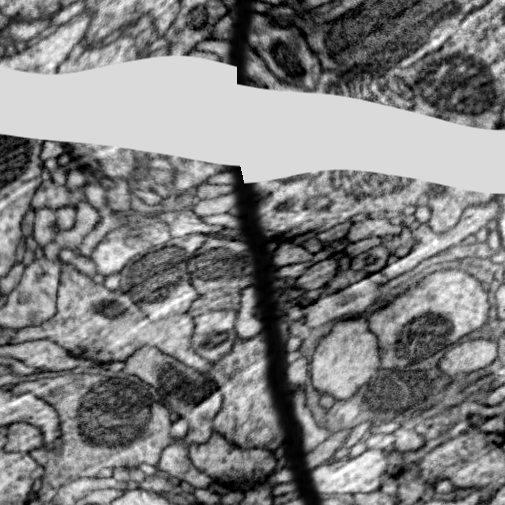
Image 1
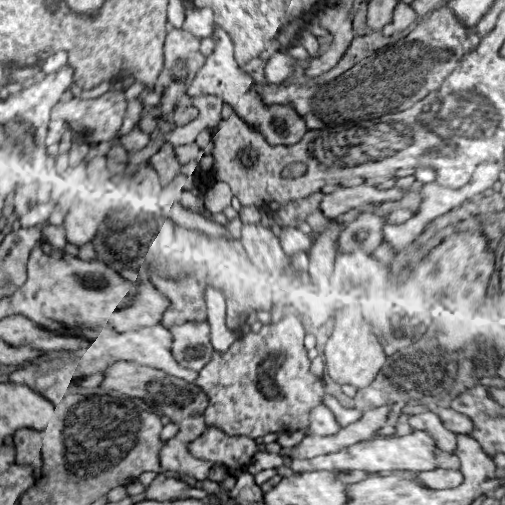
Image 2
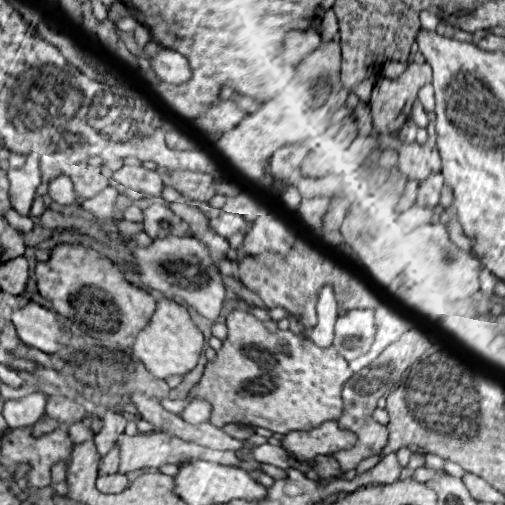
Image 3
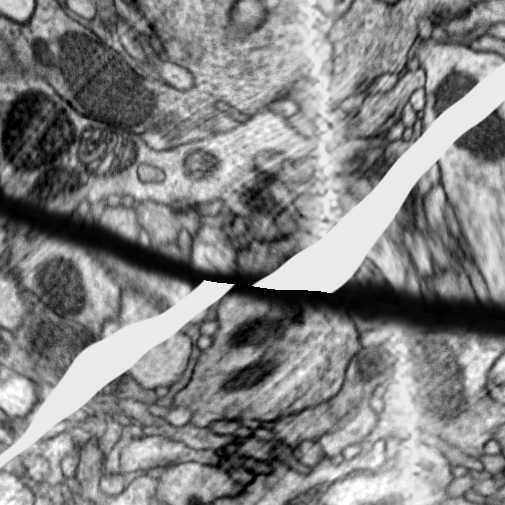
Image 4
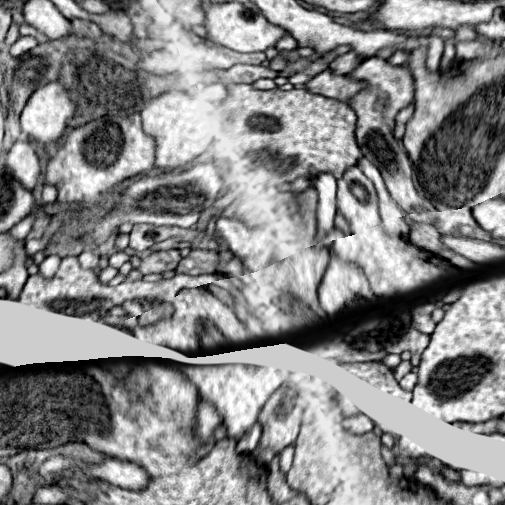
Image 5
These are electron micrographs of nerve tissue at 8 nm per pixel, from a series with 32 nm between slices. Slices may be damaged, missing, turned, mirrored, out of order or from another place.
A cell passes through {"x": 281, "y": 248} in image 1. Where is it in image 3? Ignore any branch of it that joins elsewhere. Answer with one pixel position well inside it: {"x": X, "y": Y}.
{"x": 227, "y": 224}

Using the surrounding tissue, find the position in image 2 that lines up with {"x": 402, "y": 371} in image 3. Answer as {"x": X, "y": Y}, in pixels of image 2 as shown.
{"x": 140, "y": 399}

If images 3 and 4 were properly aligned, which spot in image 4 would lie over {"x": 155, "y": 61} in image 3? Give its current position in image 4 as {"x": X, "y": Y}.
{"x": 167, "y": 70}

